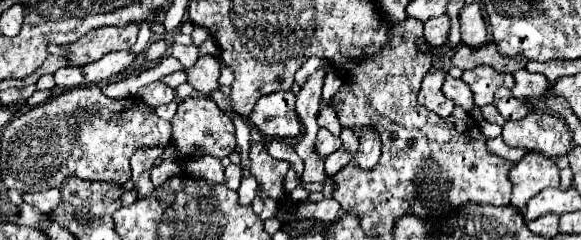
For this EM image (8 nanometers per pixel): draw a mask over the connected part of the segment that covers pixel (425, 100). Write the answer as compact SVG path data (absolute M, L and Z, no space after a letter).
M429 70L427 76L423 78L423 86L419 90L419 96L417 96L417 102L425 108L429 108L431 112L439 114L441 118L449 118L453 108L455 108L455 102L445 98L443 92L441 92L441 84L443 84L443 78L445 78L445 70Z

